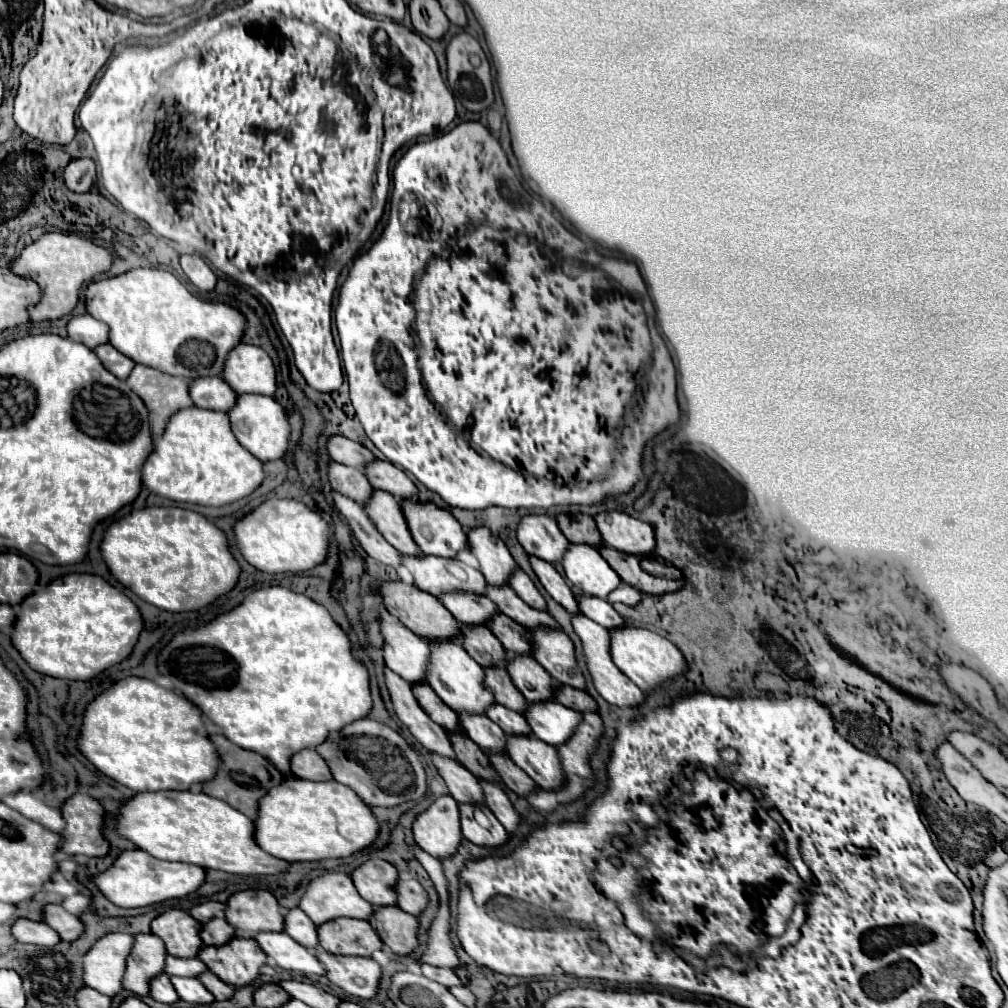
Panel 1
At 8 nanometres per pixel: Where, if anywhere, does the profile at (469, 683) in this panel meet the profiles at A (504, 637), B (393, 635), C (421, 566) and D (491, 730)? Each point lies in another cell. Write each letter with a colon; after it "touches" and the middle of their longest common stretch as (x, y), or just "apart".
A: apart
B: touches (428, 660)
C: apart
D: touches (470, 712)

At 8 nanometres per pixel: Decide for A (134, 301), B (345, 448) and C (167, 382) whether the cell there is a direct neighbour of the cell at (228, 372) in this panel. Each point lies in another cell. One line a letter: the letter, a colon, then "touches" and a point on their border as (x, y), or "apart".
A: touches (225, 357)
B: apart
C: apart

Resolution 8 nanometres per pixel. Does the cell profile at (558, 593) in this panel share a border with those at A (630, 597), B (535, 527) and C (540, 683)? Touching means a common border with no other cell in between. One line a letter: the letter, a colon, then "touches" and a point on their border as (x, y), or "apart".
A: apart
B: touches (539, 558)
C: apart

